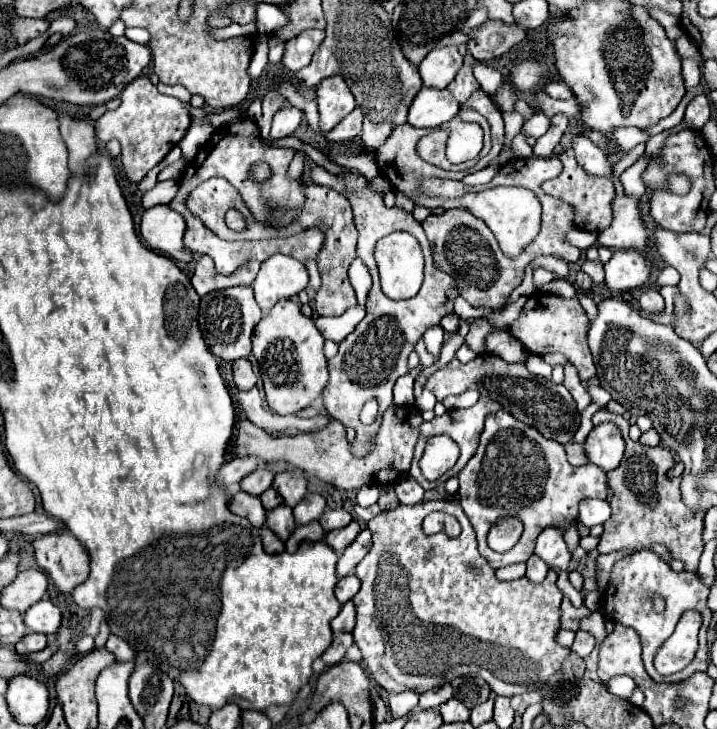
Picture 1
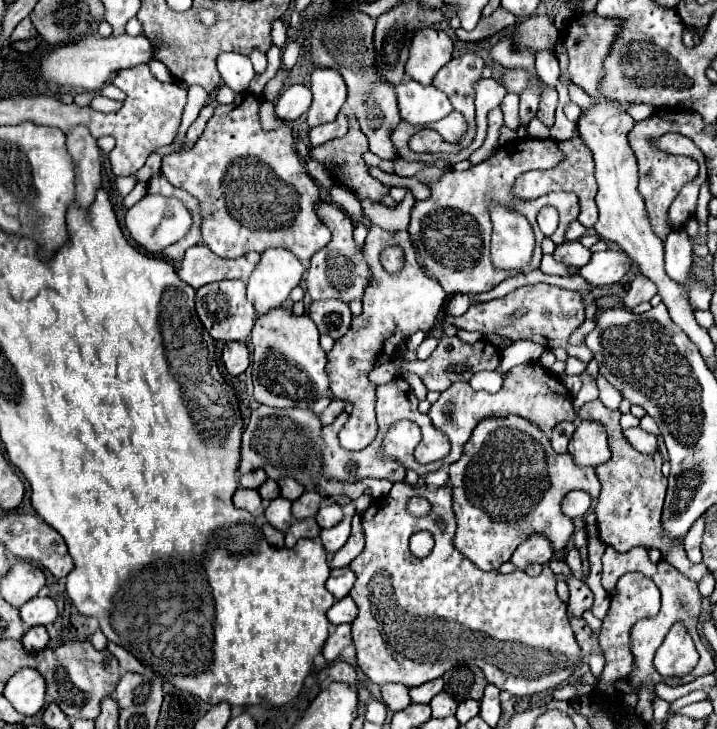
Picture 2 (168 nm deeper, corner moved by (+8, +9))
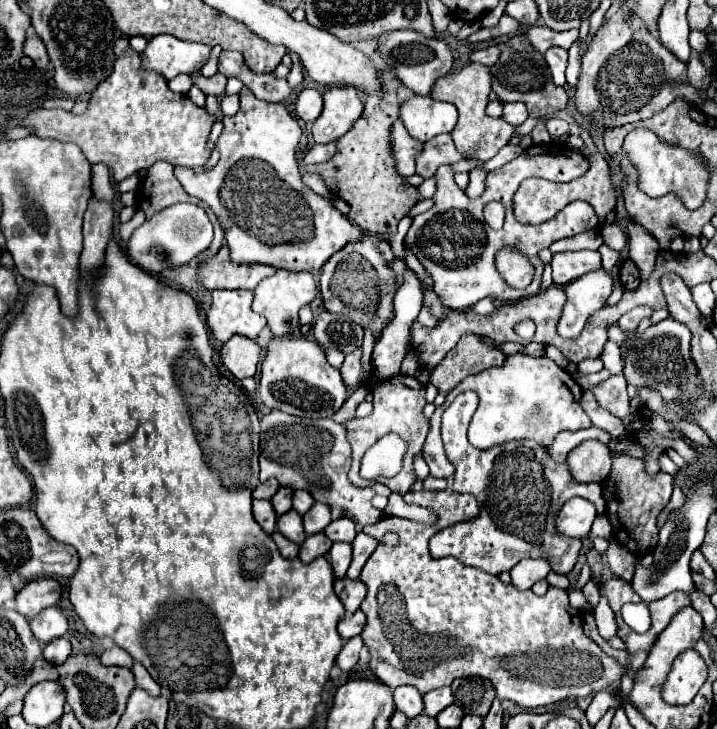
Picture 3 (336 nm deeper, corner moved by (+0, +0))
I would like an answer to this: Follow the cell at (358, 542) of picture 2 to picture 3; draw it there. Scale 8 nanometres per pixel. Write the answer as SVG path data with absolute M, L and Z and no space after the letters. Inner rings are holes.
M358 531L356 539L352 541L352 547L354 547L354 557L352 557L352 563L350 563L350 567L348 567L346 577L348 577L348 579L358 579L364 563L368 561L368 557L370 557L370 555L374 553L374 549L378 547L378 541L376 541L374 537Z

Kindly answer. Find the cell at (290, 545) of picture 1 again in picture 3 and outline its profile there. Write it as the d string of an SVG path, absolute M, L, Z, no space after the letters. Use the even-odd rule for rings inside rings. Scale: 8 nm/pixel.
M316 533L316 535L310 535L306 537L306 541L300 545L300 561L302 563L310 563L314 557L320 557L320 555L326 555L332 547L332 541L324 535L324 533Z

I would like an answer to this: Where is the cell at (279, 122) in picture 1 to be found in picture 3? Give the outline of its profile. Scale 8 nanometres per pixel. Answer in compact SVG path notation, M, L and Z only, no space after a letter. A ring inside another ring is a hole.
M304 89L296 101L296 115L304 123L314 121L322 113L322 95L316 89Z

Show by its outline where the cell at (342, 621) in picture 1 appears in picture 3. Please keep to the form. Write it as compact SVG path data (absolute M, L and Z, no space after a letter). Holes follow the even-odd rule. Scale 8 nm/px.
M358 609L356 613L352 615L346 615L340 623L338 623L338 633L344 637L344 639L352 639L356 635L360 635L364 631L364 625L366 625L366 615Z

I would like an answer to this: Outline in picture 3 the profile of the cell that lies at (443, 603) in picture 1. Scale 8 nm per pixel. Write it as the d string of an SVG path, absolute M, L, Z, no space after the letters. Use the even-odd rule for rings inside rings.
M410 491L404 495L404 501L438 511L438 521L426 527L402 517L384 517L378 523L366 525L362 529L378 541L378 547L360 575L360 581L368 587L368 595L360 607L368 617L368 623L360 637L372 655L368 667L384 685L390 689L412 685L424 695L432 689L450 685L458 677L478 675L492 681L498 699L510 699L524 709L532 709L568 697L594 695L622 677L622 667L606 653L602 653L602 649L584 634L582 611L570 607L568 593L564 589L550 587L546 595L538 597L532 593L532 589L522 591L512 583L502 583L490 573L478 571L474 567L464 567L454 557L430 559L428 539L432 535L444 527L468 521L478 515L478 501L472 495L460 495L452 491ZM386 533L396 533L398 545L384 543L382 537Z

